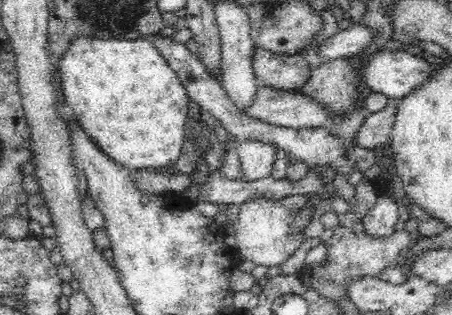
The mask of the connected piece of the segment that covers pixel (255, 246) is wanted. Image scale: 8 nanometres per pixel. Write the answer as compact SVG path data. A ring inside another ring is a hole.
M264 195L252 198L241 204L237 219L235 220L235 233L237 246L235 251L240 254L242 260L253 261L255 265L280 265L293 254L307 237L292 235L289 237L289 219L293 212L282 205L282 198L266 197Z

